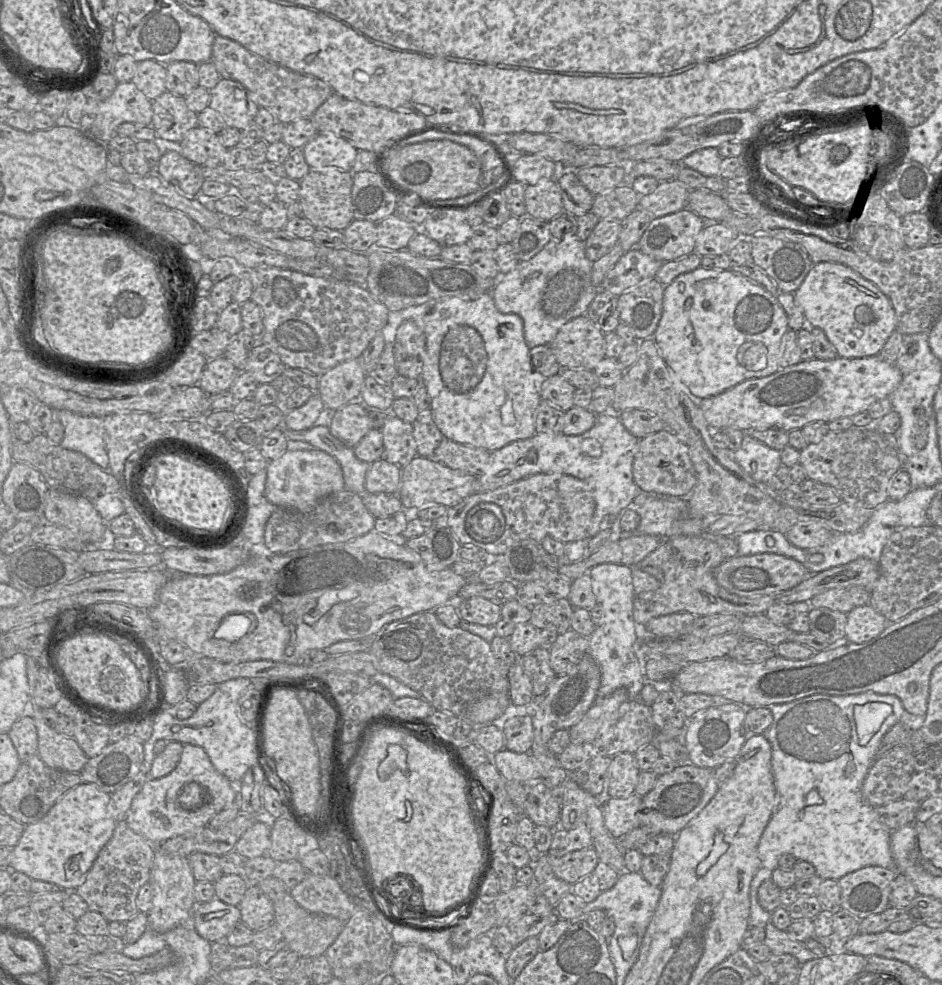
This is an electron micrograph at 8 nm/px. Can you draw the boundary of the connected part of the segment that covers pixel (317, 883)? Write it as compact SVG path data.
M308 874L289 893L305 910L335 917L342 922L347 922L356 911L351 898L330 875Z

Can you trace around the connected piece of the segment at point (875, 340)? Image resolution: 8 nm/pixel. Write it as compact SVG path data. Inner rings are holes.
M833 262L815 263L793 294L807 324L825 333L838 357L878 355L896 329L895 311L889 298L848 266Z

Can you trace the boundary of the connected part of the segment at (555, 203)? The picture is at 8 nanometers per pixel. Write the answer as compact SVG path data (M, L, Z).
M555 178L541 179L525 186L526 214L550 221L564 211L562 195Z

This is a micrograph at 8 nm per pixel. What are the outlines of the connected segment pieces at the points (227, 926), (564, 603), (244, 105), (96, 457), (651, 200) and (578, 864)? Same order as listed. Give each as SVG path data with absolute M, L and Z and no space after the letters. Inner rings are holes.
M217 898L196 904L191 917L191 927L210 943L224 941L240 921L238 906L231 906Z
M549 597L548 600L531 608L529 623L539 630L548 629L564 634L571 629L574 610L568 598Z
M221 78L209 92L208 107L220 115L225 126L242 130L253 122L259 107L241 83Z
M68 410L54 411L55 419L64 427L64 437L60 445L65 449L80 452L102 468L108 469L108 454L105 443L99 436L101 422Z
M678 180L661 181L654 191L640 197L639 207L655 217L672 214L687 206L689 191Z
M591 847L568 853L560 858L550 857L549 865L558 879L571 886L590 876L598 863L598 856Z

